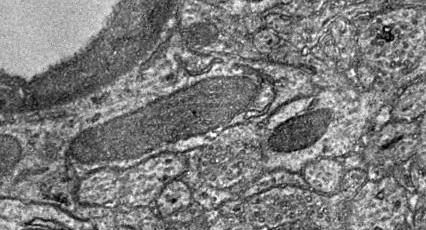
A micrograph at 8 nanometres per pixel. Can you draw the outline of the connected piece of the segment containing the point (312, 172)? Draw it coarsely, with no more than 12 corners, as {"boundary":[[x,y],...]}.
{"boundary":[[341,160],[309,163],[300,172],[309,189],[324,195],[339,191]]}

